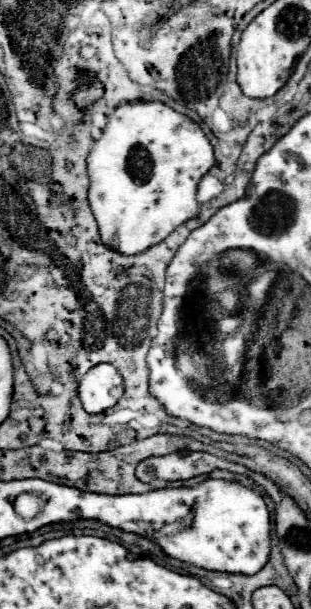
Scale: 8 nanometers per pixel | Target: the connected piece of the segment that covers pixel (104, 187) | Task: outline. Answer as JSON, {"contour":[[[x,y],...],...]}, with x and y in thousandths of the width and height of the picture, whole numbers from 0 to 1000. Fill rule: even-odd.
{"contour":[[[460,163],[370,176],[344,192],[325,225],[280,255],[280,287],[293,300],[286,337],[318,366],[331,399],[395,419],[441,419],[518,399],[595,363],[627,360],[640,353],[640,333],[627,327],[633,304],[685,271],[691,255],[666,222],[601,189],[569,186],[531,169]]]}

